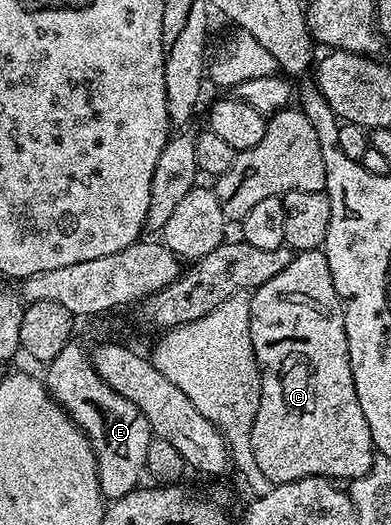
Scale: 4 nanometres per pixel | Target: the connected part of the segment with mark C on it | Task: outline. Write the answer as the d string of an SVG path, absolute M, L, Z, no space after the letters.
M324 249L294 253L291 264L283 272L252 291L249 303L251 344L261 369L261 403L251 428L255 464L274 484L311 477L362 478L373 467L375 447L371 428L367 428L367 416L363 416L363 408L359 408L347 348L345 309L339 292L335 292L335 280L331 280Z

